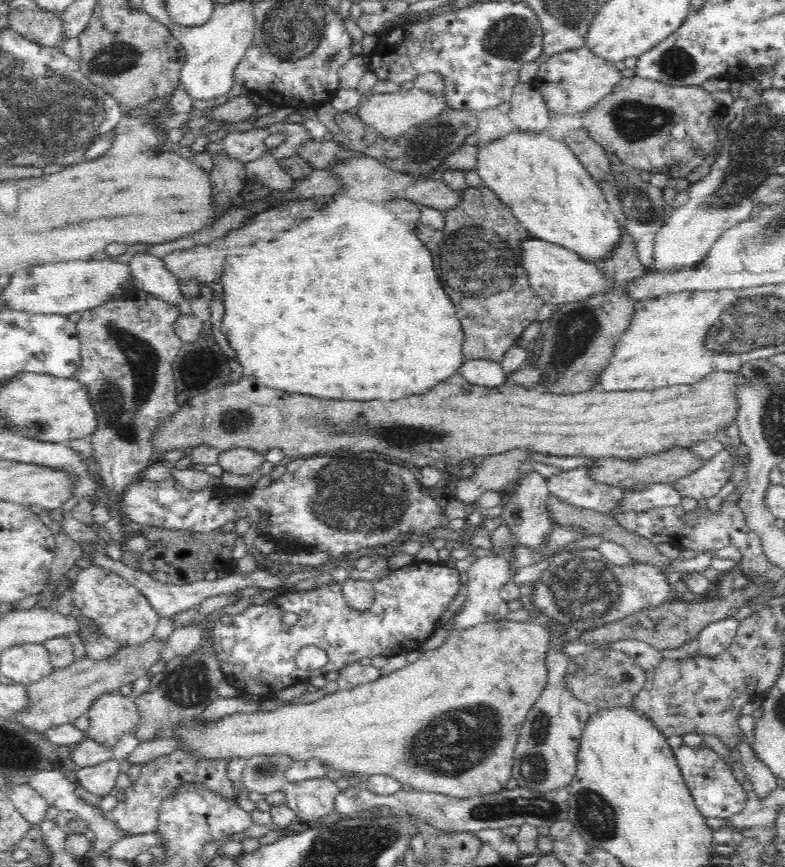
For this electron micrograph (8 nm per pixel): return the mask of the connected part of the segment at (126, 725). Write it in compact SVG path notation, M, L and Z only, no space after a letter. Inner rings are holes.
M120 692L106 694L89 709L90 724L86 729L90 739L112 750L124 736L135 736L140 724L140 711L129 696Z

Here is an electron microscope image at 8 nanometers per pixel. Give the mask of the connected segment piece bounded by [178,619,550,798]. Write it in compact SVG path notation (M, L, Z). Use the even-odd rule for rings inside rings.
M502 619L480 622L470 628L455 627L440 648L422 652L418 659L408 662L401 670L375 682L349 692L336 691L312 703L290 703L264 713L256 710L250 714L234 714L216 722L216 726L210 726L206 732L199 732L195 722L182 728L178 737L189 742L185 750L205 758L290 754L295 761L322 758L327 764L334 765L335 770L387 774L420 791L454 798L500 792L513 777L517 736L546 686L548 640L548 630L529 621Z

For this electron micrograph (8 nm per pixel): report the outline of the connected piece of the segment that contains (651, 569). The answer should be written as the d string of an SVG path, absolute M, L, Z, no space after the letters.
M596 549L578 550L575 552L554 552L549 566L541 574L542 584L535 586L534 604L564 626L576 629L600 628L604 624L614 622L634 614L644 608L654 608L666 602L670 585L666 583L666 574L660 572L652 564L637 563L631 567L619 567L606 560Z

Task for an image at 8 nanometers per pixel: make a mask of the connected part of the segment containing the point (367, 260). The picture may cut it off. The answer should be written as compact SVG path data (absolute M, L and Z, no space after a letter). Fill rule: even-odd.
M341 194L334 196L333 202L338 202L338 206L332 206L326 218L314 218L314 222L306 222L302 230L294 230L294 234L286 234L282 242L274 242L274 246L258 246L258 250L254 250L254 254L246 258L238 258L238 260L230 258L222 282L224 300L226 300L226 316L223 316L224 320L221 324L222 334L238 352L244 364L244 374L246 376L254 374L268 388L278 388L290 394L300 392L300 394L320 396L328 400L400 400L416 394L422 396L430 392L434 386L459 374L467 362L464 356L466 331L452 298L442 288L437 264L432 257L432 249L426 247L424 241L414 234L409 223L400 222L386 204L361 199L356 201Z

